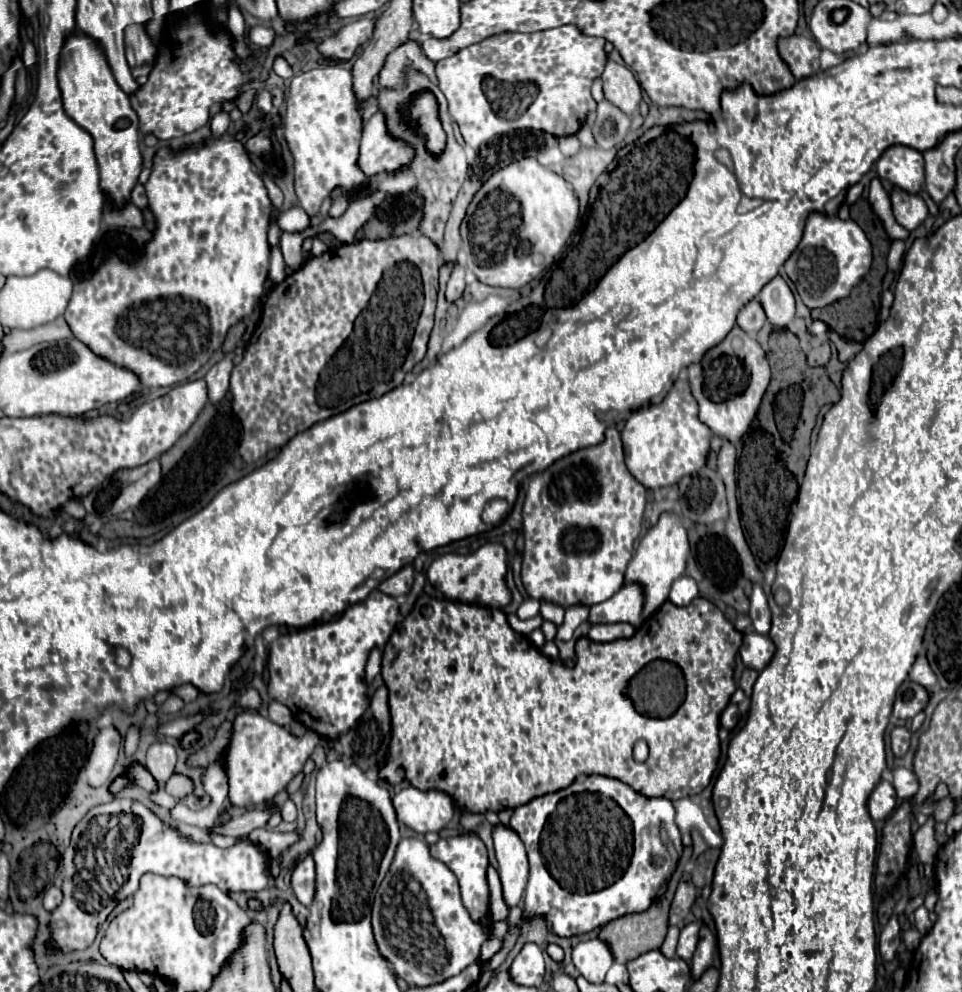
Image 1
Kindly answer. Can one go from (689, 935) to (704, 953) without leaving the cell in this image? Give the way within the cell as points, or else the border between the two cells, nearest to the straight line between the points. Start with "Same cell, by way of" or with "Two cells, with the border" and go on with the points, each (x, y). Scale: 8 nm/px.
Two cells, with the border (690, 963), (693, 958), (693, 955), (695, 954), (699, 942), (699, 931), (703, 924)

